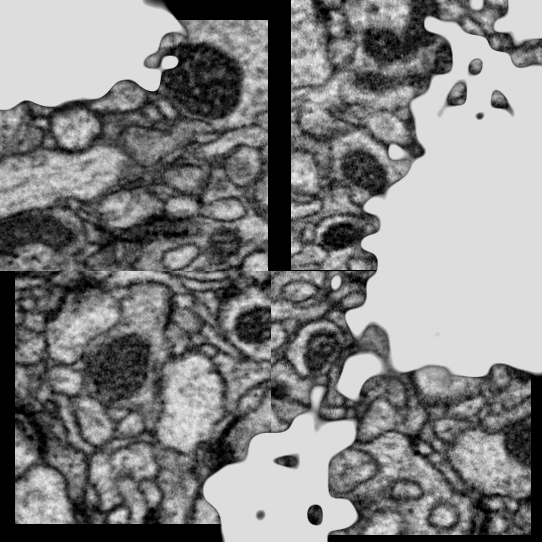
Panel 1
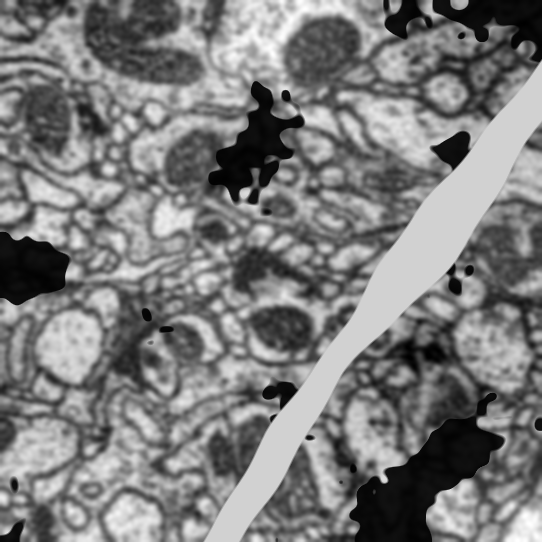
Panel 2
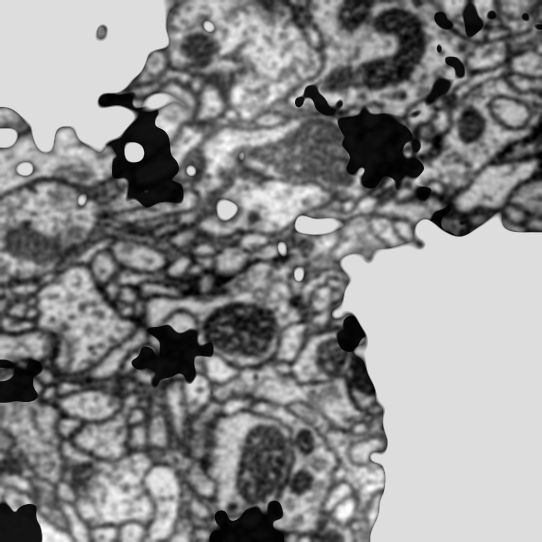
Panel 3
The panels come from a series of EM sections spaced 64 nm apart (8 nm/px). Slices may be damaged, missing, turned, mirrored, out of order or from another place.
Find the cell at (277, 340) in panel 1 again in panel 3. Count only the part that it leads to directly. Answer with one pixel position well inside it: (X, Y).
(294, 337)

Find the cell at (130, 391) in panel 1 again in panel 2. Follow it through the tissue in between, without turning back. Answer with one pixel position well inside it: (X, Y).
(445, 391)

